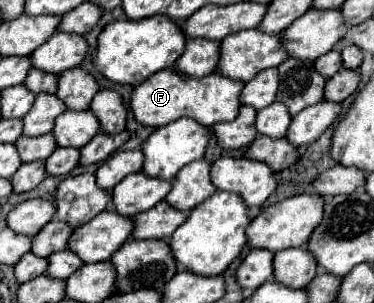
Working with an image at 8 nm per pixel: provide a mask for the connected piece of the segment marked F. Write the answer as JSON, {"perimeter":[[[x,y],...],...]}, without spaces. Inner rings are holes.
{"perimeter":[[[174,68],[156,72],[156,76],[150,76],[144,80],[144,84],[136,86],[130,96],[130,110],[134,112],[136,122],[144,126],[166,126],[168,122],[174,122],[182,116],[192,118],[200,124],[206,124],[208,128],[216,122],[232,122],[238,116],[238,96],[242,90],[242,82],[224,78],[220,74],[208,74],[202,78],[186,78]]]}

